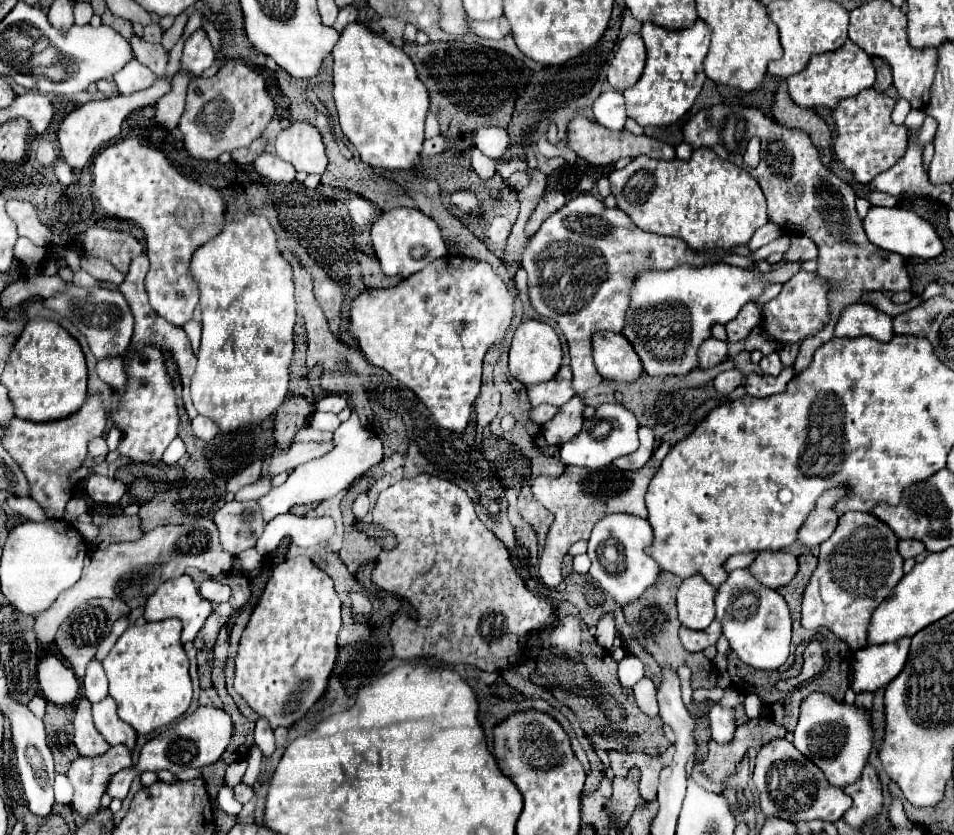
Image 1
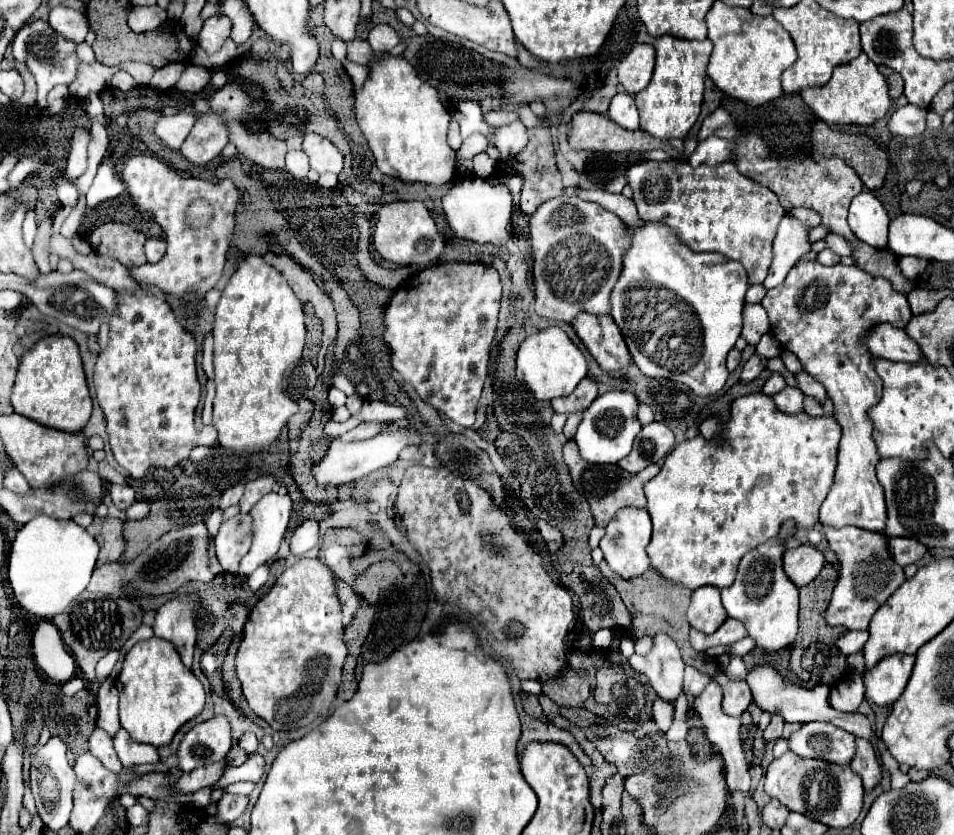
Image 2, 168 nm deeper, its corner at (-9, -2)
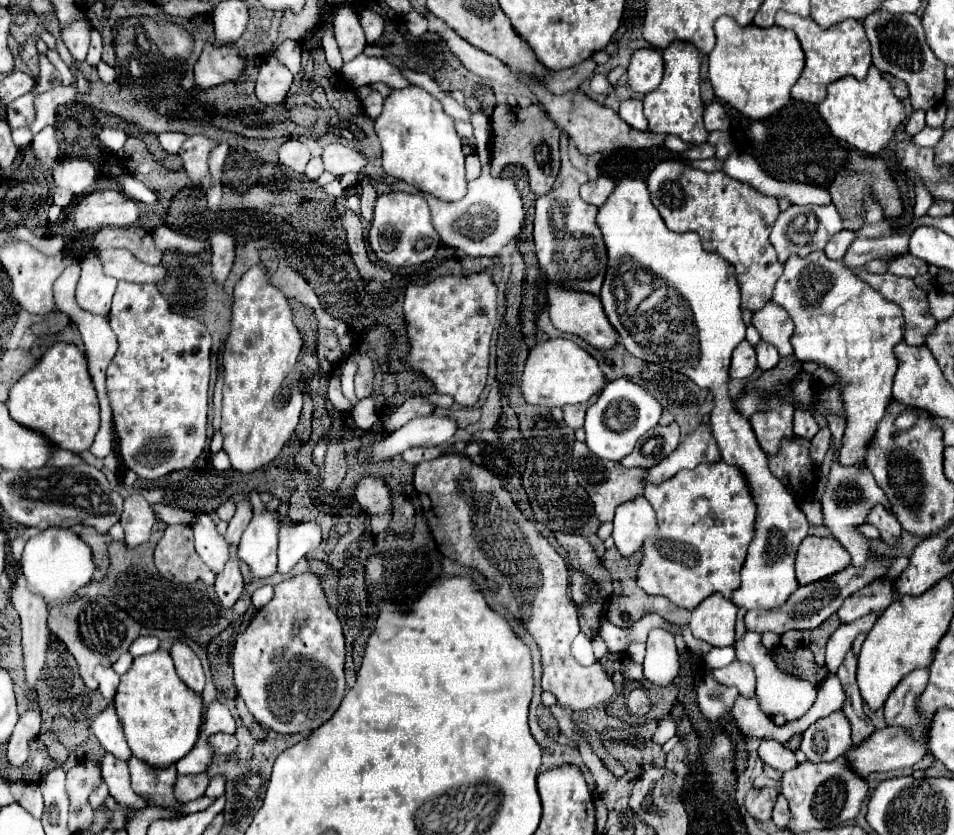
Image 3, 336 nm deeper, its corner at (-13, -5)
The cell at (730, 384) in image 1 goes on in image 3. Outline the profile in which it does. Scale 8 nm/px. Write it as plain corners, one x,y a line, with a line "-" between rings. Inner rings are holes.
758,342
756,354
758,354
758,366
760,366
762,370
774,368
774,366
778,364
778,360
780,360
780,354
776,352
776,346
764,344
764,342

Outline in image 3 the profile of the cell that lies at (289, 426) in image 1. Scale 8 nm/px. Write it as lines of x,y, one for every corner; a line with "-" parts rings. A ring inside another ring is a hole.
304,394
304,410
300,416
300,424
296,428
296,434
302,442
308,442
308,438
310,438
310,418
312,418
312,398
308,394

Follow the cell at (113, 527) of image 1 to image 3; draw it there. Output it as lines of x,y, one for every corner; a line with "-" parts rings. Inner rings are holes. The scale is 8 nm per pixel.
82,528
78,532
78,536
92,548
92,558
96,564
96,572
94,572
94,580
102,580
106,570
108,570
108,544
112,542
110,534
98,534
94,528

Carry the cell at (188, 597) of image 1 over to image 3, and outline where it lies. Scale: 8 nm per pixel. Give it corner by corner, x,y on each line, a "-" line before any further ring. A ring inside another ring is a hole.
176,642
170,650
174,664
176,664
176,672
182,678
182,682
194,690
194,692
202,692
204,690
204,670
202,664
198,660
198,656
192,652
192,648
188,648
182,642

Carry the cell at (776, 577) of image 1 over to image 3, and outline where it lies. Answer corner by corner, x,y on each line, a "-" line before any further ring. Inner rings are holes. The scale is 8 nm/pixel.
806,536
796,556
796,578
798,578
798,584
804,586
816,580
824,580
848,568
850,564
852,564
852,558
836,538

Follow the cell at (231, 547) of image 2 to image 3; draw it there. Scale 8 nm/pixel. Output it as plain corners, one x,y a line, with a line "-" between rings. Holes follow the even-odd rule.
230,546
230,560
226,562
224,570
216,576
216,584
214,584
216,596
224,608
232,608
244,590
244,578
240,574
236,550
238,550
236,546

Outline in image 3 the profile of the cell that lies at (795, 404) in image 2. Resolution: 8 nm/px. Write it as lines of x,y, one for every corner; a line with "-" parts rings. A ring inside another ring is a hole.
802,410
794,412
794,434
796,436
812,440
818,430
820,430
820,426
810,412
802,412

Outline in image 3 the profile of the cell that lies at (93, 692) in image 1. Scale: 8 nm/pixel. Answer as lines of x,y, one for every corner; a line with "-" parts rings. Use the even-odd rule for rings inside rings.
108,706
104,712
98,714
98,718
92,722
92,732
100,740
106,752
114,754
118,760
124,760
124,762
130,760
132,752
124,740
116,710
112,706

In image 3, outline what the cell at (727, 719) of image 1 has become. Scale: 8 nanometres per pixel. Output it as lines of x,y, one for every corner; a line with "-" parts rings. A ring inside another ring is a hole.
738,660
718,670
706,670
706,674
716,678
720,684
736,686
744,696
750,696
756,686
756,674
752,674
752,668
748,668
748,664
740,664

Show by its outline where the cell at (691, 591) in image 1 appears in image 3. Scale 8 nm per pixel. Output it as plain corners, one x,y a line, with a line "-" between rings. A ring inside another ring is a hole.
712,594
692,612
690,630
710,646
732,646
738,608
720,594

